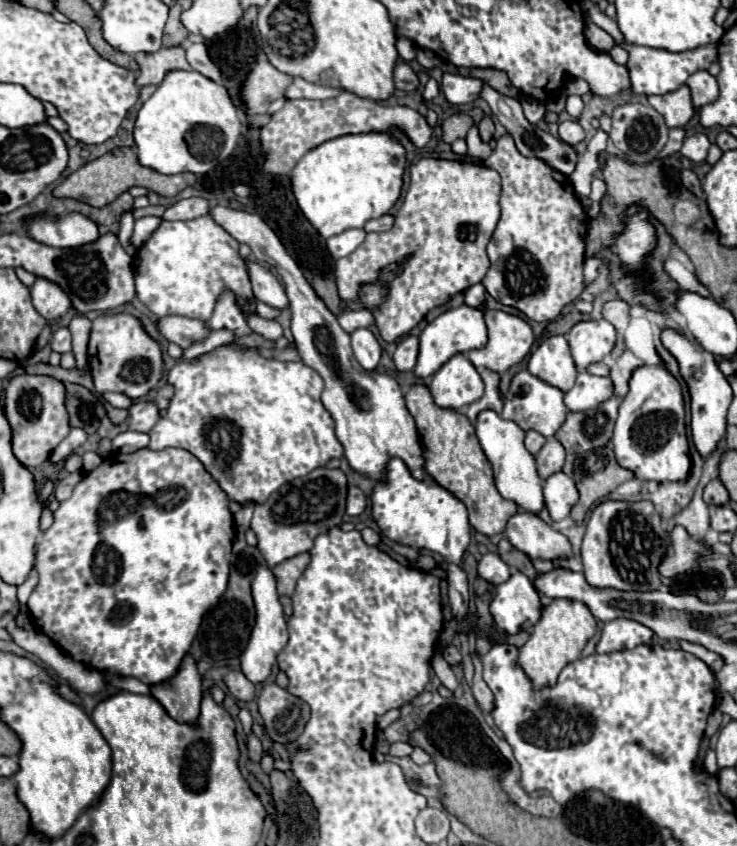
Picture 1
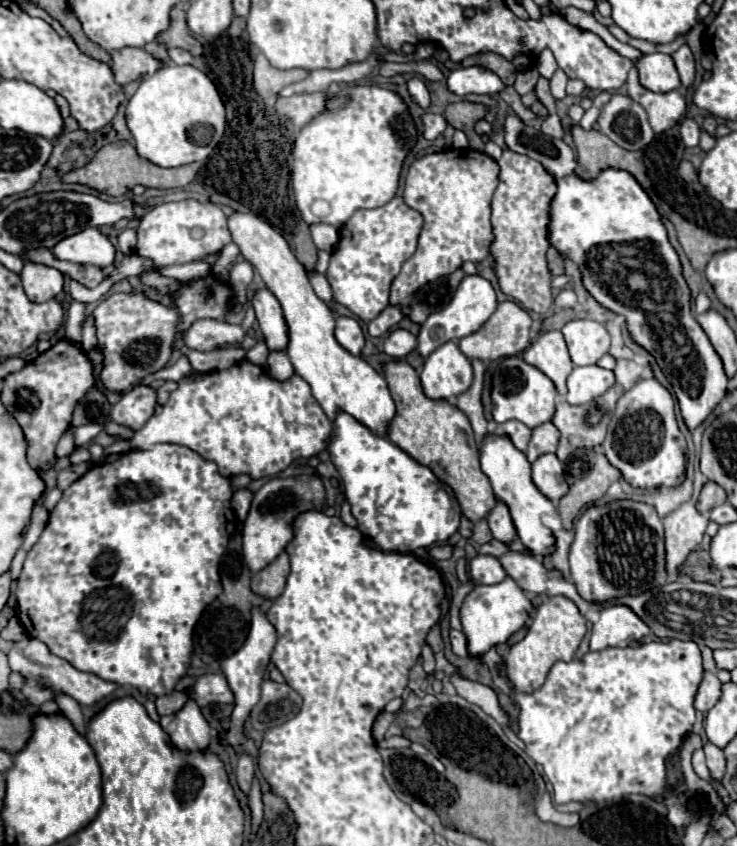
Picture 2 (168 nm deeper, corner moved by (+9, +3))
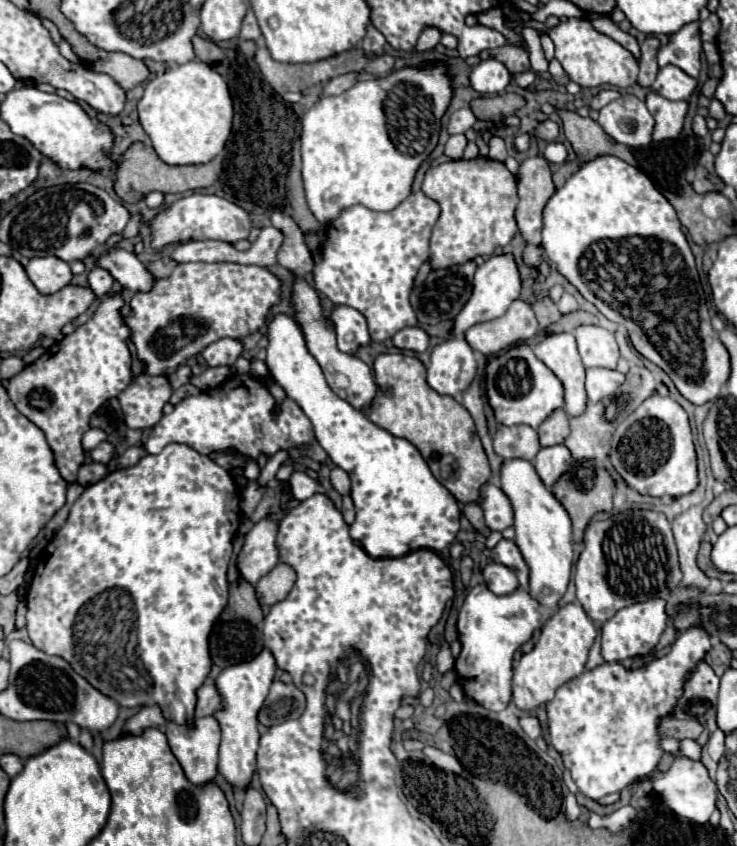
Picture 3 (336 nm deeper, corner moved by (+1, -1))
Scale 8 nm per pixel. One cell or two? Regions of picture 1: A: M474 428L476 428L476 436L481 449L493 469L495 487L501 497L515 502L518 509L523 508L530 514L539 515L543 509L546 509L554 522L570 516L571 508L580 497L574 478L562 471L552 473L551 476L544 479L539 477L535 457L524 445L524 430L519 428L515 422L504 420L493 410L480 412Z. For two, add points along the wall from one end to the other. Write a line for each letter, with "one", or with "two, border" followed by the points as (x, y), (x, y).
A: two, border (544, 479), (542, 481), (542, 494), (546, 508)

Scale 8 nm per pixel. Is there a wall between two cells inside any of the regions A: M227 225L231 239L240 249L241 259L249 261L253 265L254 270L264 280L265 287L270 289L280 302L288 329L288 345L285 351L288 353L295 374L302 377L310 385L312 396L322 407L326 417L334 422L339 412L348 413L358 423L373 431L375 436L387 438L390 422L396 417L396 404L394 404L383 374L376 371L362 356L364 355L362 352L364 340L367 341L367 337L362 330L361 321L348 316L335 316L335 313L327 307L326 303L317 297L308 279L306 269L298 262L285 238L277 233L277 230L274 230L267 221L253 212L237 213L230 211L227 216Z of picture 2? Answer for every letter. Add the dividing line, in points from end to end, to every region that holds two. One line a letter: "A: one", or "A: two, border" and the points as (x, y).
A: two, border (337, 316), (333, 331), (335, 338), (355, 356), (361, 356)

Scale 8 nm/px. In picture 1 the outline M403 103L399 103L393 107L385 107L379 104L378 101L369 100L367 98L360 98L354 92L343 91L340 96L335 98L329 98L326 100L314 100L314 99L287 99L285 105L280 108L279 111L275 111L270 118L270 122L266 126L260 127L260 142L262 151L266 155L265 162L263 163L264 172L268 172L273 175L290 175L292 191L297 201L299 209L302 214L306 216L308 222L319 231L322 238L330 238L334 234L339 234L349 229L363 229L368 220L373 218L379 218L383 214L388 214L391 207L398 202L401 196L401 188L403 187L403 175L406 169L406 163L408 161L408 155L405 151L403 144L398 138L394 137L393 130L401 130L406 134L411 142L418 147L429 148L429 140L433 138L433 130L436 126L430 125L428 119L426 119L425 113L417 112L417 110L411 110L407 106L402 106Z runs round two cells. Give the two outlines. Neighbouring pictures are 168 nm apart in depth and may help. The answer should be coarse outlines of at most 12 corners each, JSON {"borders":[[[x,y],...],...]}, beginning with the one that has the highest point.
{"borders":[[[354,92],[287,99],[260,142],[264,172],[345,134],[401,130],[429,148],[436,126],[399,103]],[[393,131],[345,134],[290,172],[330,238],[398,202],[408,155]]]}

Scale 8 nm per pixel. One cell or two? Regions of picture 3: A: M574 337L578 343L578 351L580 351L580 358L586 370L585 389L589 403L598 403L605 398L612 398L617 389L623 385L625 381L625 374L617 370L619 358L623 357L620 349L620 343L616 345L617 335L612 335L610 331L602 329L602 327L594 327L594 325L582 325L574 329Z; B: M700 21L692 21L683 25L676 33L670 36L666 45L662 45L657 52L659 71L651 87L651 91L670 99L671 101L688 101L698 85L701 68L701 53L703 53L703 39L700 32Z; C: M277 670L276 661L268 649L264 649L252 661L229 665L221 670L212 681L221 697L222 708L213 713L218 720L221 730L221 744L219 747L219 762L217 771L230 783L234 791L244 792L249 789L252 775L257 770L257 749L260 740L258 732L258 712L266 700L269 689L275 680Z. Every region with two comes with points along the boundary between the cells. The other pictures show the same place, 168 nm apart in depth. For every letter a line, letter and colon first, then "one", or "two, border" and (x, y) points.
A: two, border (587, 369), (590, 367), (605, 367), (616, 370)
B: two, border (659, 68), (665, 64), (672, 63), (696, 78)
C: one

